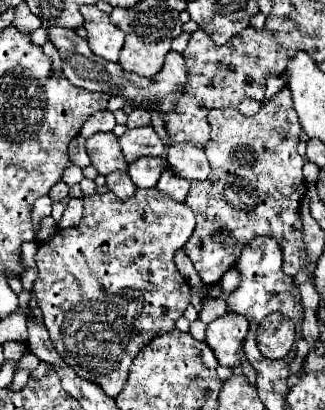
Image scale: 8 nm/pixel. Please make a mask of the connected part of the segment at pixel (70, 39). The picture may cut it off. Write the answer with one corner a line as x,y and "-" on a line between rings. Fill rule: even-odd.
51,27
47,37
55,45
55,49
59,51
59,55
65,63
63,65
65,77
73,85
89,89
89,91
105,91
105,93
113,93
113,95
119,93
121,97
131,99
135,107
143,107
143,109
155,105
155,107
159,107
161,117
173,109
173,103
177,103
177,95
181,93
181,87
185,85
185,79
187,79
185,61
183,61
183,55
179,55
179,53
169,53
167,55
167,69
157,73
153,79
141,79
139,75
129,75
127,71
121,71
121,67
117,63
105,63
103,59
97,59
97,55
93,55
93,51
89,51
85,39
79,37
73,29

